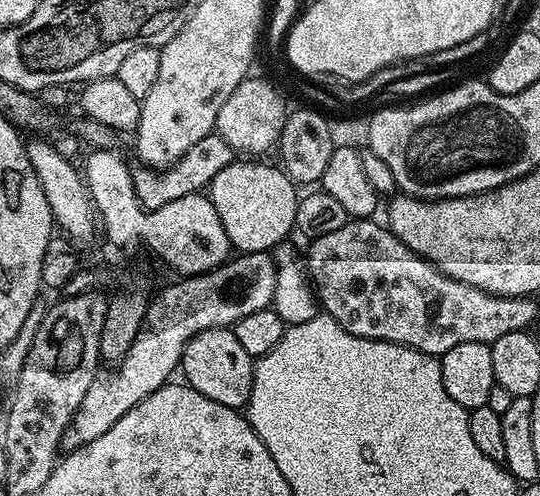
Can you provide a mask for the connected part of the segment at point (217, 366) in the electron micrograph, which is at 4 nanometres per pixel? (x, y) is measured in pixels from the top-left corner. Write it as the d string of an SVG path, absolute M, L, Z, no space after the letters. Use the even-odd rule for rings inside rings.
M232 329L204 330L196 334L185 346L181 357L180 373L195 392L203 392L219 404L227 404L233 410L248 407L253 387L255 359L245 351L243 344L233 335Z

